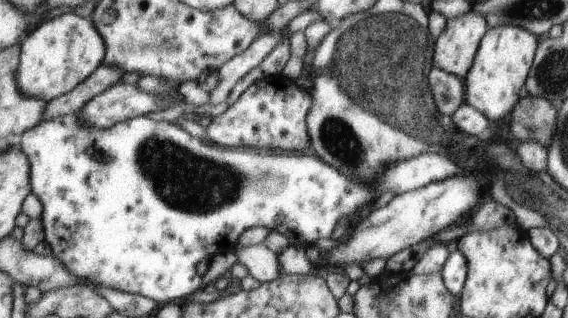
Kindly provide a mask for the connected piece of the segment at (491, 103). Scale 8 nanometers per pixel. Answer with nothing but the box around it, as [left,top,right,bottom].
[463,27,539,121]

